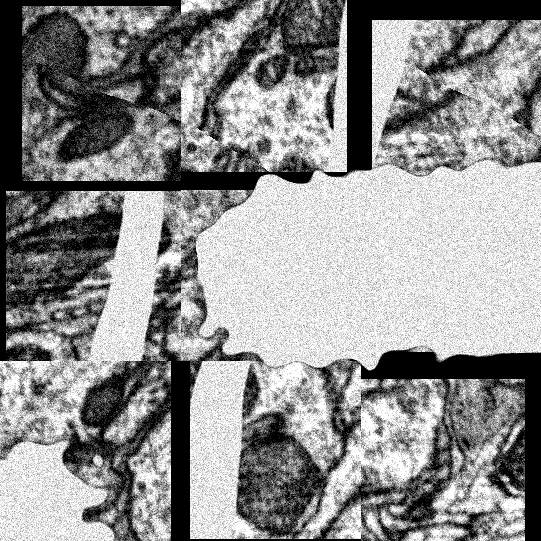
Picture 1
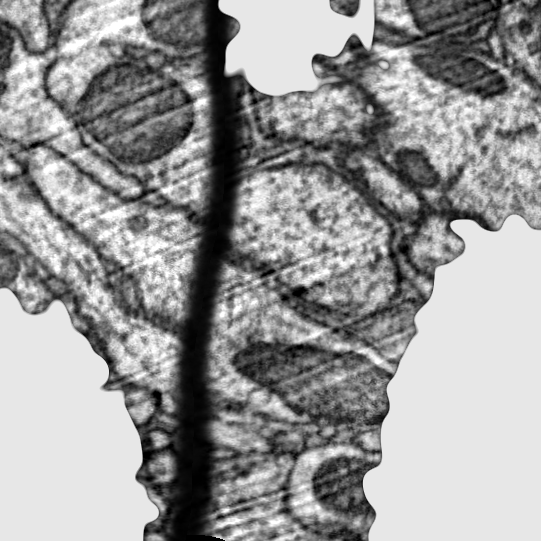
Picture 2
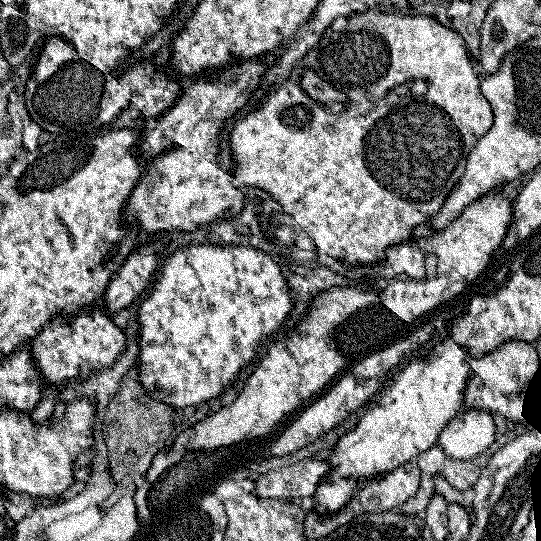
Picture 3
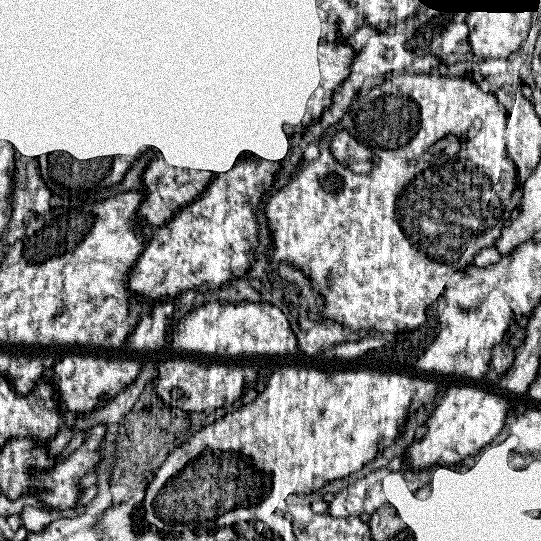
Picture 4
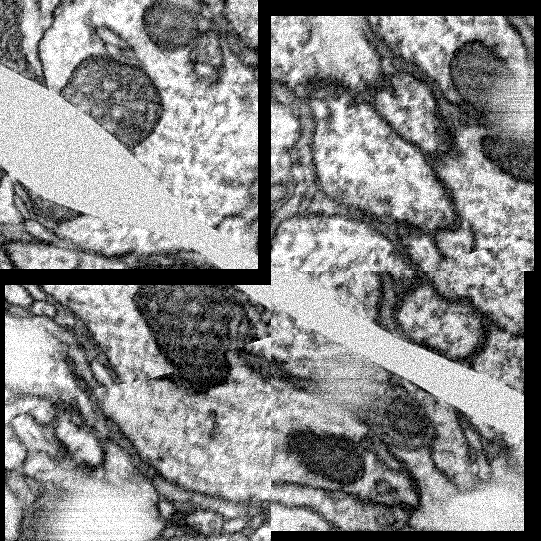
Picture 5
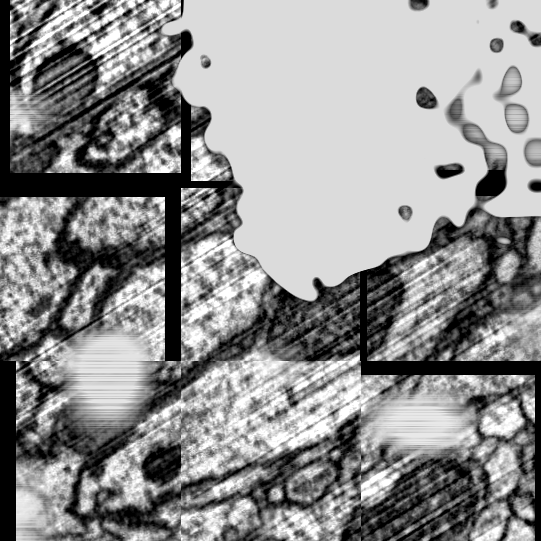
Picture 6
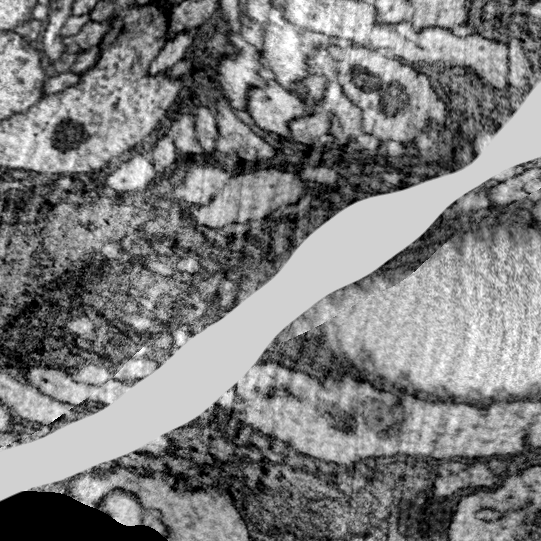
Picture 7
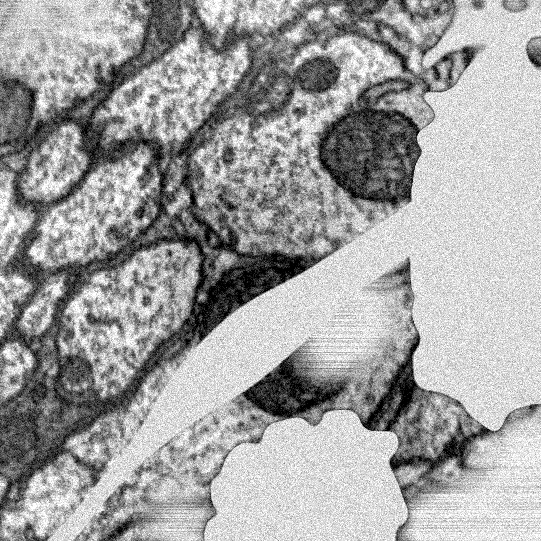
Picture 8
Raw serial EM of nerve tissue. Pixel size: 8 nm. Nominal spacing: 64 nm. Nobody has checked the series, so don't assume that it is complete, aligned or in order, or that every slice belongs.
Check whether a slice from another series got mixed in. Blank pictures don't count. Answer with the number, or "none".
7

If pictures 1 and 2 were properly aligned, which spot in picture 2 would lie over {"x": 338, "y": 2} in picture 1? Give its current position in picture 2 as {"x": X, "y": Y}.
{"x": 155, "y": 2}

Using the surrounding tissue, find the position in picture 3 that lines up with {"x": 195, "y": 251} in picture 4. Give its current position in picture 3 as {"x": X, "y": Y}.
{"x": 178, "y": 195}

